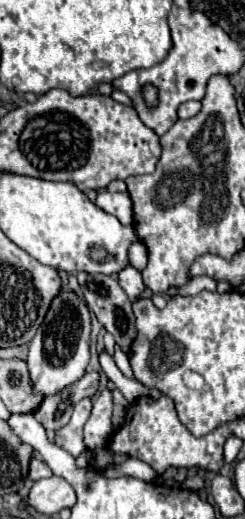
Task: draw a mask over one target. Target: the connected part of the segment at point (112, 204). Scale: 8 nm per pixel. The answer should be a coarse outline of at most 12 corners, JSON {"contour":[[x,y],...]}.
{"contour":[[98,192],[96,206],[132,224],[132,200],[126,192]]}

